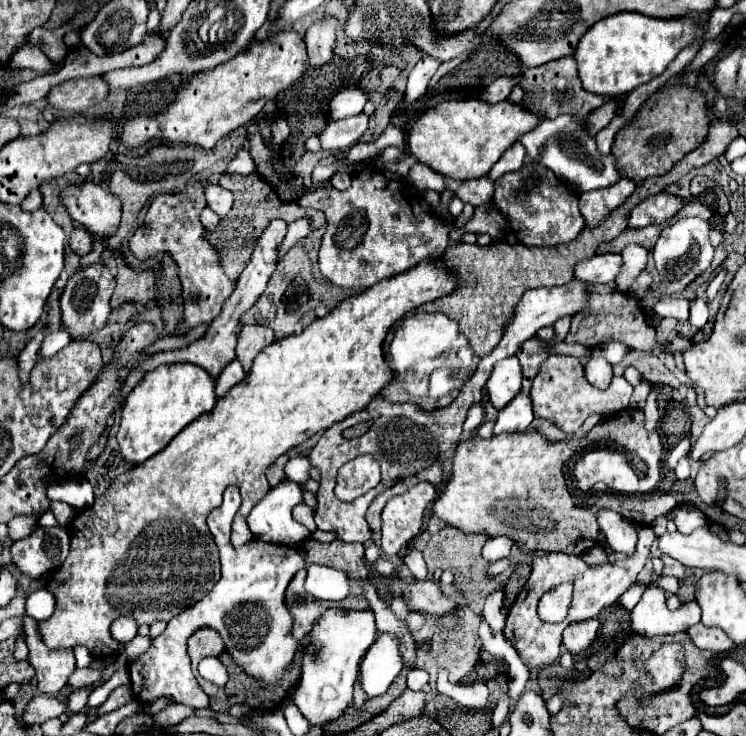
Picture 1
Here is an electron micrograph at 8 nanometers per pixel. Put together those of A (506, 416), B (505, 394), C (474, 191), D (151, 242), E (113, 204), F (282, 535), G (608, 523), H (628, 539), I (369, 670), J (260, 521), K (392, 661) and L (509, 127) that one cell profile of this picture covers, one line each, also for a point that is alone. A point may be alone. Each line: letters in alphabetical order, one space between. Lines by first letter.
A
B
C
D
E
F J
G H
I K
L

